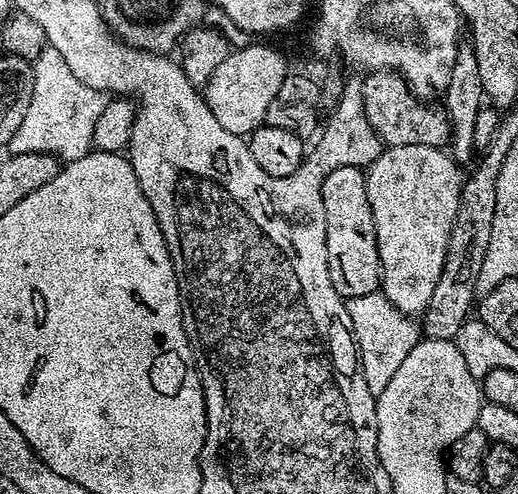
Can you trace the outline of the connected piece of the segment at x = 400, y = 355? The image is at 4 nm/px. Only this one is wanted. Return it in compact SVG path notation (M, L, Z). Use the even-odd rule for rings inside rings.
M380 292L356 296L346 302L346 318L354 341L358 343L358 361L370 393L384 392L388 380L403 364L408 353L420 340L417 325L407 315L399 313Z

